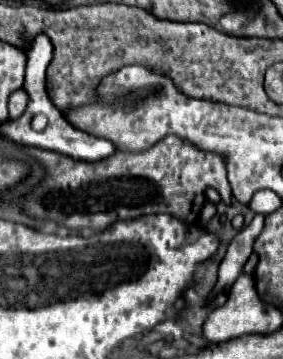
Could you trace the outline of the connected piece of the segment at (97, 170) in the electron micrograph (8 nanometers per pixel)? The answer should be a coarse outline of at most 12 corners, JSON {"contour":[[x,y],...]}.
{"contour":[[165,136],[97,162],[41,148],[33,218],[101,232],[159,212],[193,224],[225,156]]}

